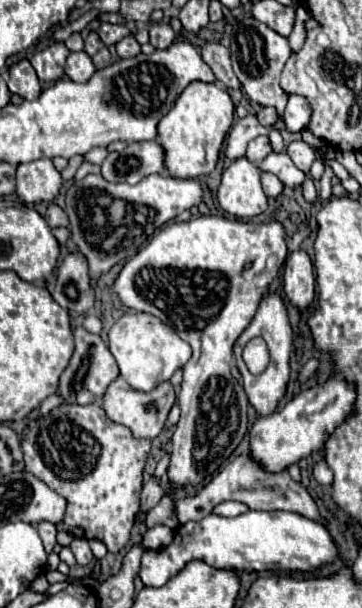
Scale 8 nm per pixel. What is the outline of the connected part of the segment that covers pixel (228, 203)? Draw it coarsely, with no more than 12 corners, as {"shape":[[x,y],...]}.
{"shape":[[238,158],[224,170],[218,206],[236,218],[266,212],[256,164]]}

